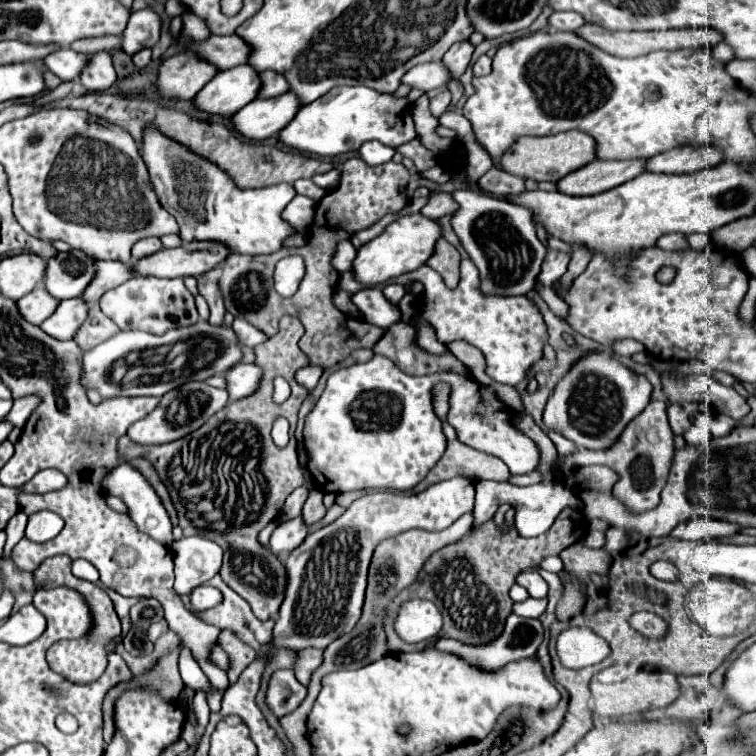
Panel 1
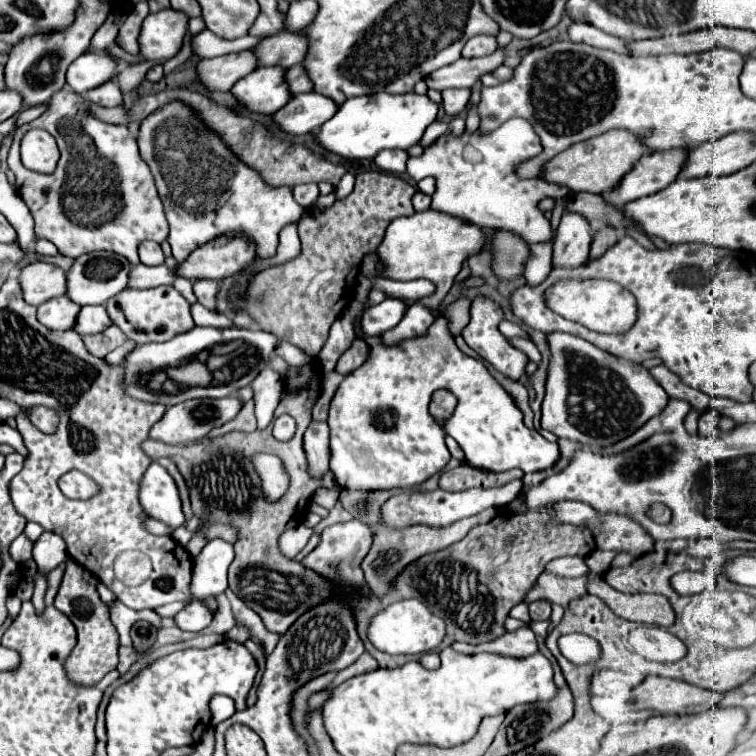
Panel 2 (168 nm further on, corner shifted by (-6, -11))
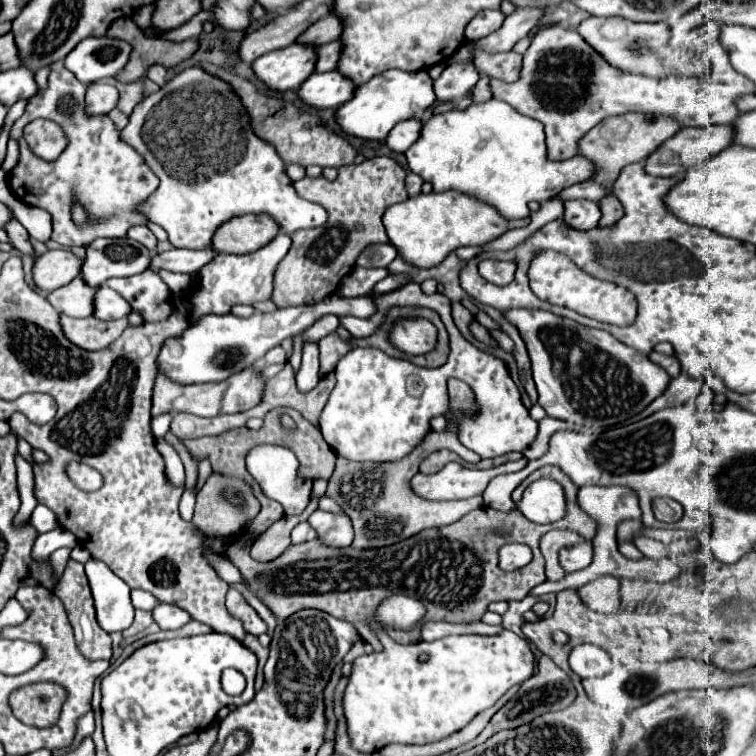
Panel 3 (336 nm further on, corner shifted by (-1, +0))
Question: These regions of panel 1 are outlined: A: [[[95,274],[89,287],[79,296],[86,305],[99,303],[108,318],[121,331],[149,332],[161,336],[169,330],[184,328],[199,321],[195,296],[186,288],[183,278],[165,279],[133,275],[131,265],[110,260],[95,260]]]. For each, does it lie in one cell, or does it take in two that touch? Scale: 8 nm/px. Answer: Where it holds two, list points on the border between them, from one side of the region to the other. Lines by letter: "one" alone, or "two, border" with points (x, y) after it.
A: two, border (133, 276), (116, 287), (109, 289), (99, 299), (99, 302)

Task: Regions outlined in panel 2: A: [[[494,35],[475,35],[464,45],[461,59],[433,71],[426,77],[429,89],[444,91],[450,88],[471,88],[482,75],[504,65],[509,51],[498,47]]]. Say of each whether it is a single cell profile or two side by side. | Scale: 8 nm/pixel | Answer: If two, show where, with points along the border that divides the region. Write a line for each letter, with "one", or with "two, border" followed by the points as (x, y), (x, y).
A: two, border (497, 46), (495, 50), (484, 56), (461, 57)

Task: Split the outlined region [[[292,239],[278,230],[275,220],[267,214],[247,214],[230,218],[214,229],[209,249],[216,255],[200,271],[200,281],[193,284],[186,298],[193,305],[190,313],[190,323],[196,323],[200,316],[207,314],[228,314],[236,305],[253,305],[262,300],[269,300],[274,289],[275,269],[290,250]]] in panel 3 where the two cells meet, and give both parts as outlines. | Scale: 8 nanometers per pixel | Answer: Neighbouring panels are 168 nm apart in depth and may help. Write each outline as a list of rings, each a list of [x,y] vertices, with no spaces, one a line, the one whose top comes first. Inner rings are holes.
[[[267,214],[230,218],[214,229],[209,249],[215,253],[243,255],[255,252],[280,235],[275,220]]]
[[[280,233],[271,242],[250,254],[216,253],[213,260],[203,265],[200,271],[200,281],[193,284],[186,296],[193,305],[190,323],[196,323],[200,316],[207,314],[228,314],[236,305],[253,305],[262,300],[269,300],[274,289],[275,269],[285,258],[291,245],[290,235]]]

